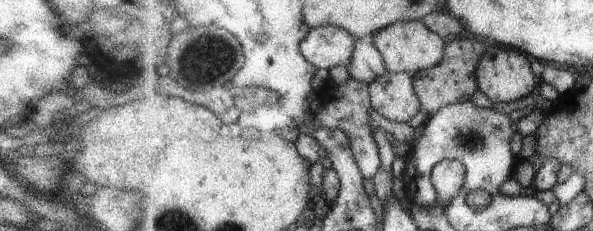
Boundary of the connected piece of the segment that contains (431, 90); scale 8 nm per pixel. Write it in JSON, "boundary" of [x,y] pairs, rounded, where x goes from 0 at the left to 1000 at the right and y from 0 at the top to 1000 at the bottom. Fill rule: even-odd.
{"boundary":[[[766,169],[755,186],[744,273],[700,320],[696,329],[698,377],[712,450],[712,485],[717,485],[722,506],[728,506],[754,455],[794,424],[809,385],[804,303],[823,208],[818,199],[818,182],[808,182],[808,173]]]}

